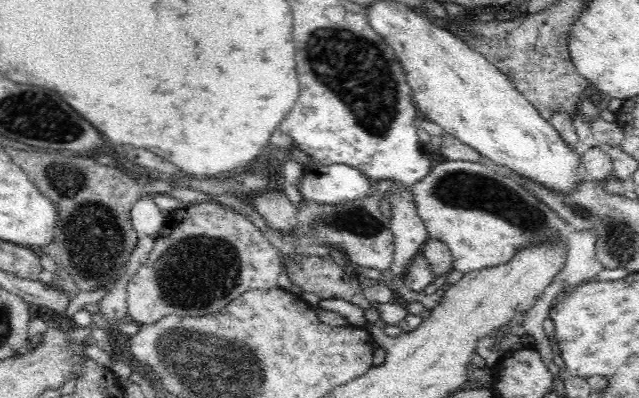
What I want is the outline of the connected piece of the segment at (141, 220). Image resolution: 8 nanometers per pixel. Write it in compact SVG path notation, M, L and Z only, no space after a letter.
M143 196L131 208L131 224L138 237L156 237L165 222L163 210L158 207L152 196Z

